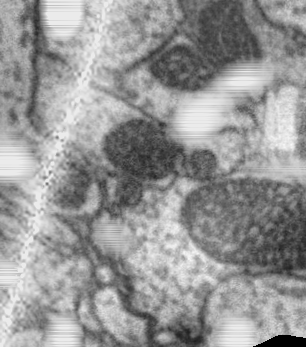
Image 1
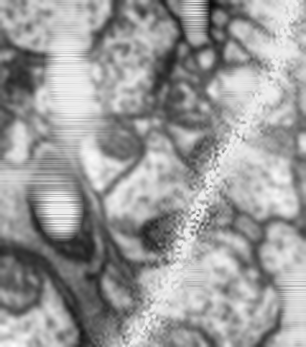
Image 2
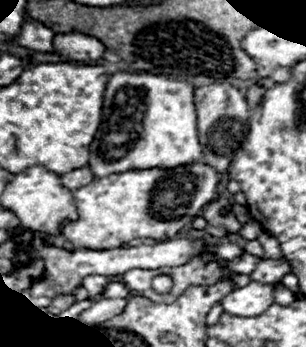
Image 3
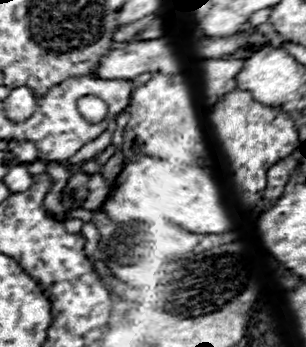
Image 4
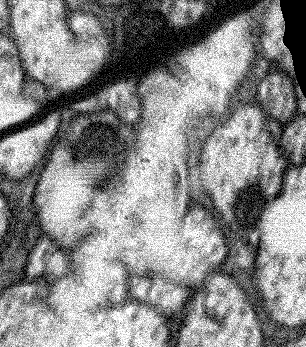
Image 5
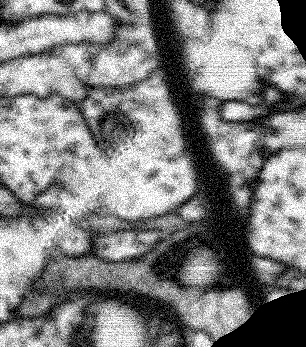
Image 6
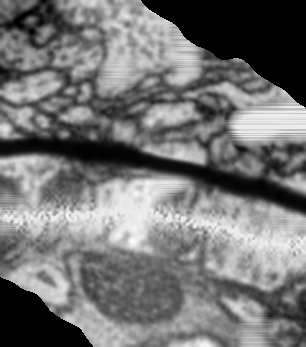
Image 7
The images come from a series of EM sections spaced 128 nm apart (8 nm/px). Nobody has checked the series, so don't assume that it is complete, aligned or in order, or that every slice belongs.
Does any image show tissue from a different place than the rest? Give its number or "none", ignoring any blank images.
5

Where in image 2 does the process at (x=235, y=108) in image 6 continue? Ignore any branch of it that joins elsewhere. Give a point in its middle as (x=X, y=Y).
(x=205, y=58)

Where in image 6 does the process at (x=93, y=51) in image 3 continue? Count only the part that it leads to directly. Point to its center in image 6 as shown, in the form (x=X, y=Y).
(x=126, y=244)

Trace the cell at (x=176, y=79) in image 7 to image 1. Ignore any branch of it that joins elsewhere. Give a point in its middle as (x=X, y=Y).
(x=10, y=227)

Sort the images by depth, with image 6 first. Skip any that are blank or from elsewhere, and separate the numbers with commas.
6, 4, 2, 3, 7, 1

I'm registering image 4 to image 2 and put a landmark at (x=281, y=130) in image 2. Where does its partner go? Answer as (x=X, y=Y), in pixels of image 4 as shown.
(x=129, y=86)

